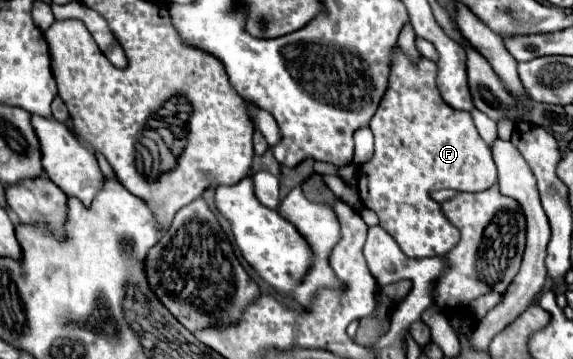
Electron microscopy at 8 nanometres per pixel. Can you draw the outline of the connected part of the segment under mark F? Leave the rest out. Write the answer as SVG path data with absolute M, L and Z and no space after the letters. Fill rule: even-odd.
M398 46L393 49L388 88L384 98L372 116L370 128L376 138L376 150L372 160L358 166L358 192L366 208L374 210L380 218L380 226L398 242L402 252L412 258L430 258L448 254L460 240L460 230L456 230L444 216L440 204L432 200L432 192L444 188L468 188L468 186L490 186L488 180L496 180L496 164L492 160L490 148L480 138L470 112L454 110L444 102L438 86L436 62L420 58L412 62Z

